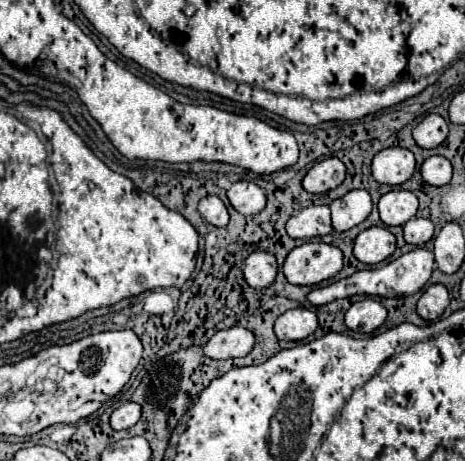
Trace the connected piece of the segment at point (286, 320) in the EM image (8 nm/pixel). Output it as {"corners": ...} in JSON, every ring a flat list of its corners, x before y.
{"corners":[[298,307,298,309,290,309,284,315,280,315,274,323,274,333,278,339,284,341,302,341,306,337,310,337,318,327,318,319,316,313]]}

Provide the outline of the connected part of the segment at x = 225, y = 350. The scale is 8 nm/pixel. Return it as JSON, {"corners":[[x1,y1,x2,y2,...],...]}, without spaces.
{"corners":[[230,327,210,337,210,341,204,347,204,355,210,359,246,357,252,351,252,345,254,345,252,331,244,327]]}

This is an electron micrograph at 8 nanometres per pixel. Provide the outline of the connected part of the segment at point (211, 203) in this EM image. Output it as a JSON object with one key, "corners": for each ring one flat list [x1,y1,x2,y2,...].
{"corners":[[216,195,204,197,204,199,198,203,198,211,200,211,200,215,202,215,208,223,212,223,212,225,216,225,216,227,228,225,228,209,226,209,226,205,222,203,222,199,216,197]]}

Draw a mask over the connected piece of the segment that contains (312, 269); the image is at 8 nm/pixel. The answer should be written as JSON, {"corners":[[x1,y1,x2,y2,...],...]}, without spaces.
{"corners":[[322,241,294,247,284,261,284,277,294,285,318,285,342,269,342,251]]}

